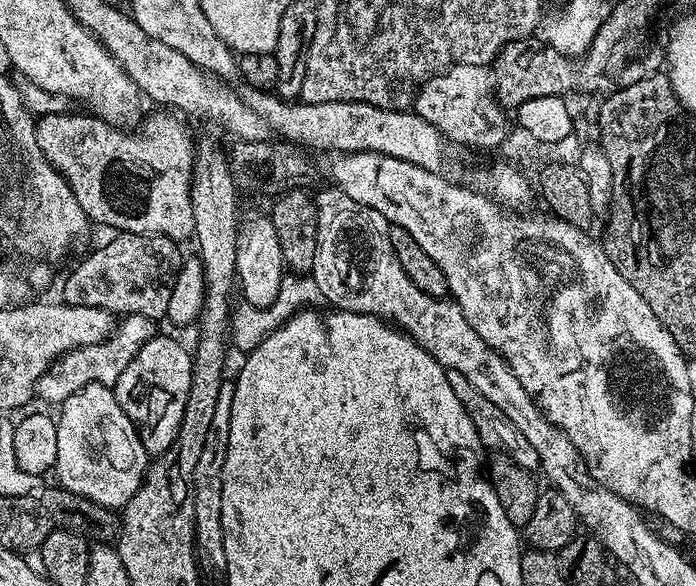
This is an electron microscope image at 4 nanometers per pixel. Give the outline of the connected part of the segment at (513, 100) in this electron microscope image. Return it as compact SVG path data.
M519 40L507 44L494 61L496 99L505 110L519 109L522 102L530 102L534 98L567 97L568 92L576 92L580 88L580 64L576 61L579 59L565 54L559 47L544 42L532 43Z

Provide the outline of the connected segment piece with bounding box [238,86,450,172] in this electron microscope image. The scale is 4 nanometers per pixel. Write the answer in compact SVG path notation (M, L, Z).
M247 86L241 87L238 93L244 104L268 123L273 133L281 132L281 137L301 145L309 144L330 152L377 152L414 162L414 166L431 172L440 172L448 160L449 141L415 110L395 112L358 102L285 102L275 91Z

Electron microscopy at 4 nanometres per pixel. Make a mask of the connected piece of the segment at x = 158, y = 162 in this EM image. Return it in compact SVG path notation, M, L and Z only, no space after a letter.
M156 110L138 130L128 131L113 128L91 114L72 115L39 117L36 138L49 162L67 178L89 221L109 224L117 233L165 236L177 242L189 239L196 230L192 209L194 147L183 122L175 120L180 118Z

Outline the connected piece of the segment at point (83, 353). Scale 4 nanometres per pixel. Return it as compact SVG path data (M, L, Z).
M124 316L121 321L121 324L119 321L113 327L112 335L106 337L102 342L76 348L73 352L68 352L65 356L60 357L36 383L35 395L37 397L40 395L48 404L59 406L64 403L66 398L70 398L70 394L91 384L116 385L118 378L122 378L122 370L126 370L126 366L130 366L134 354L138 354L138 350L142 350L145 342L158 332L157 321L145 316Z

